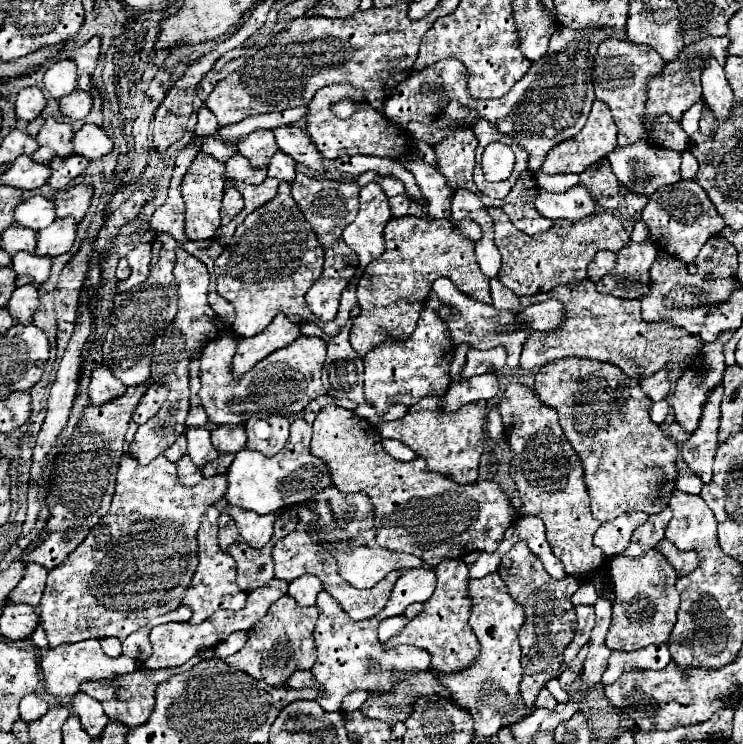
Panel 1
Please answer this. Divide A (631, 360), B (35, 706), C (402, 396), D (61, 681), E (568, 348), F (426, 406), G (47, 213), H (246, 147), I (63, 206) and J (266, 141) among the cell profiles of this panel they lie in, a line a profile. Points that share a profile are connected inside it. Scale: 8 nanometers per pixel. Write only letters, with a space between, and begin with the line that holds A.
A E
B
C
D
F
G
H J
I

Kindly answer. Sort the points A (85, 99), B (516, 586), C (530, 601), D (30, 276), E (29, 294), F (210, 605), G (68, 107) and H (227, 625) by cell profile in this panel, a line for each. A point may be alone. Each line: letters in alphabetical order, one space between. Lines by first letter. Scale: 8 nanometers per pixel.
A G
B C
D
E
F
H

